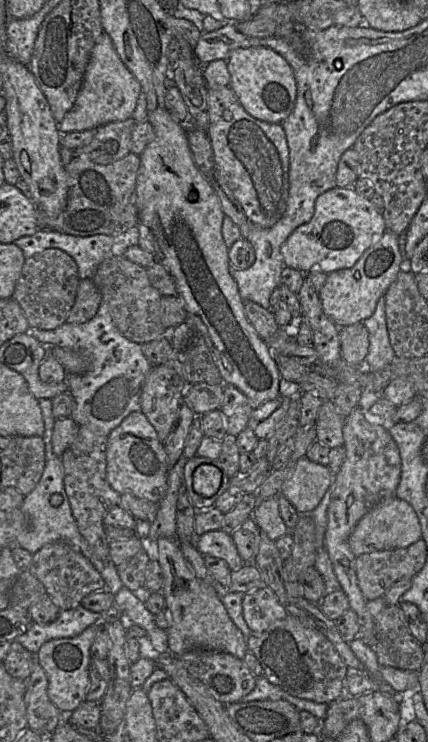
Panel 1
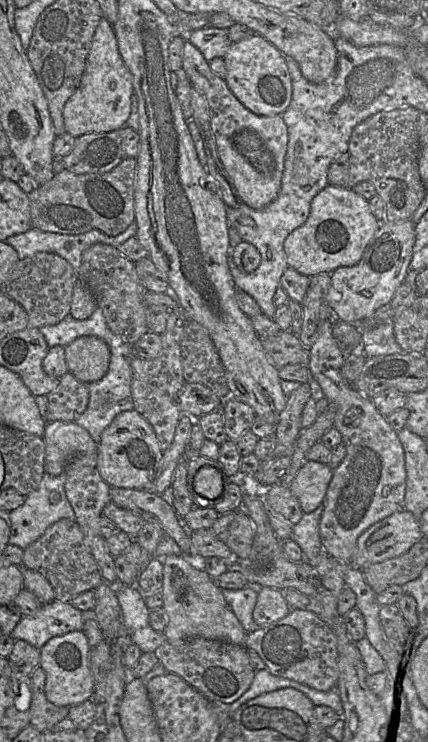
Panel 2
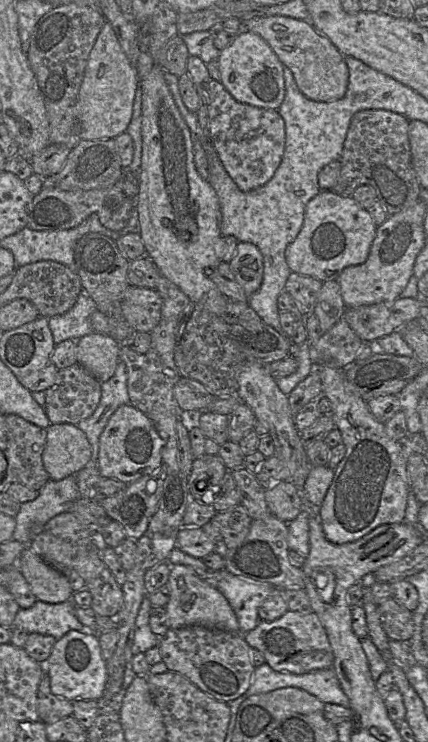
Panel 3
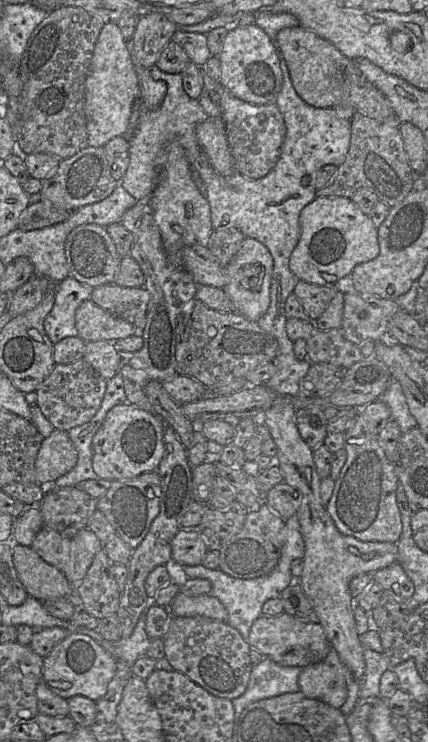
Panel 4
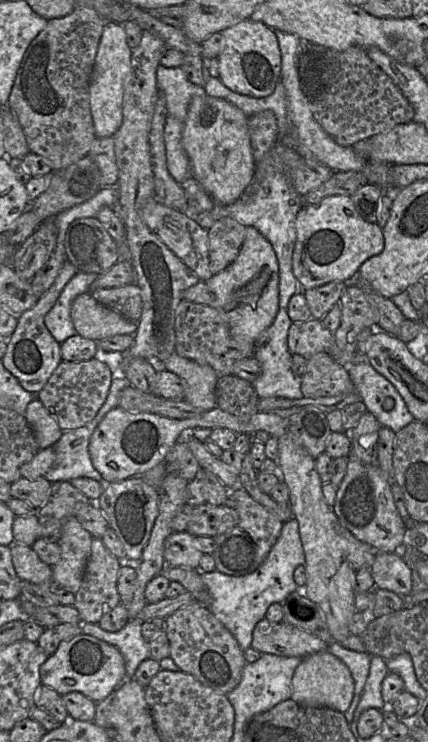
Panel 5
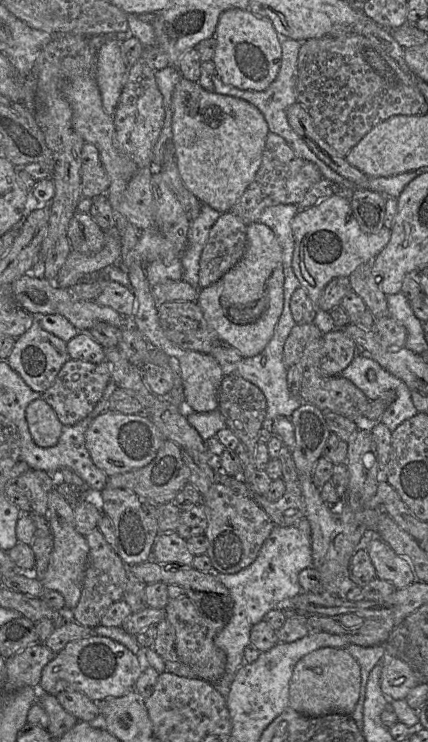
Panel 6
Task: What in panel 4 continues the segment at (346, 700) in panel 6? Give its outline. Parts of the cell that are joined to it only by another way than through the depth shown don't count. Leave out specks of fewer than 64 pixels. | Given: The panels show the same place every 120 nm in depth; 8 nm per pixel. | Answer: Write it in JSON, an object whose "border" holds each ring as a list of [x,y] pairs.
{"border":[[[324,661],[303,667],[298,678],[300,692],[340,709],[347,699],[345,678]]]}

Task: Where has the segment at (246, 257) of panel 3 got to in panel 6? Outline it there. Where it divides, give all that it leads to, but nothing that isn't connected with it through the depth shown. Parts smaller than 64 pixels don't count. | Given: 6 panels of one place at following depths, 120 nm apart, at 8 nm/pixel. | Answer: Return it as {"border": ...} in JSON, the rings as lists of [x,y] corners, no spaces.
{"border":[[[261,222],[247,226],[246,249],[240,261],[221,279],[199,291],[197,303],[208,325],[220,341],[236,349],[243,358],[260,354],[274,335],[284,306],[282,249],[273,230]]]}

